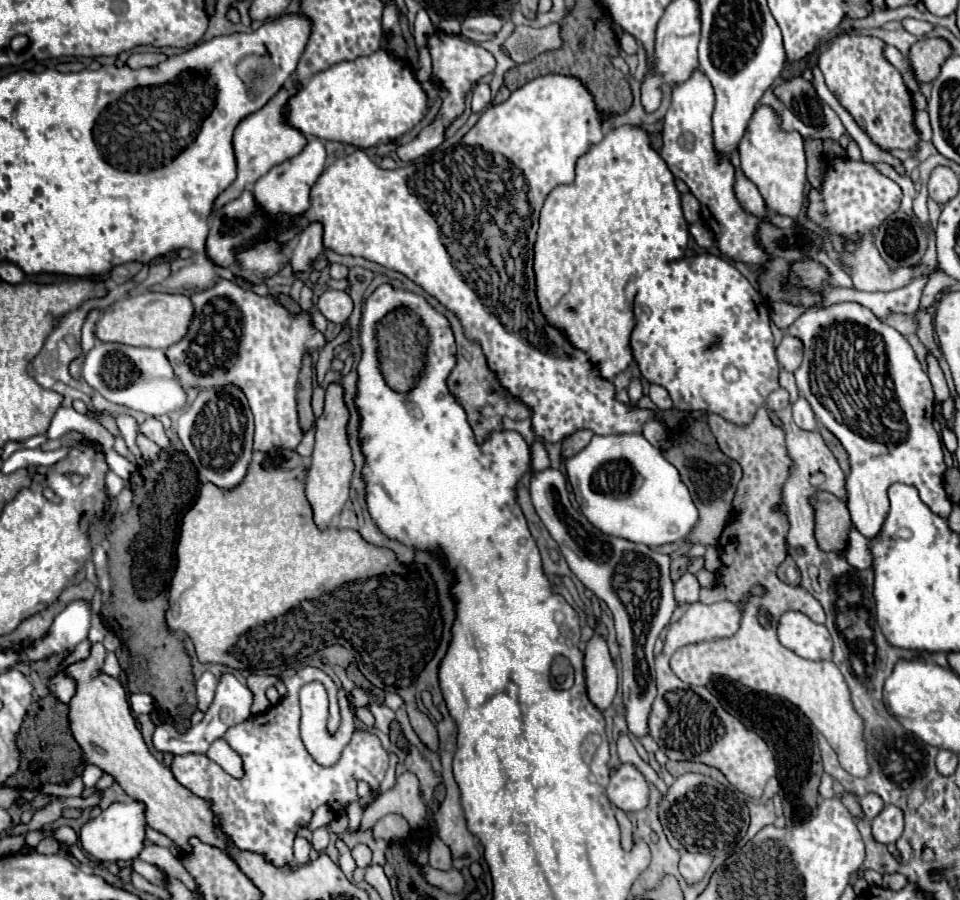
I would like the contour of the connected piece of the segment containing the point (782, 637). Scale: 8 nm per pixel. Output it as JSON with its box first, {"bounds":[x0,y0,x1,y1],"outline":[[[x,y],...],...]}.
{"bounds":[778,610,832,660],"outline":[[[788,610],[788,612],[784,612],[784,616],[780,616],[780,620],[778,620],[778,640],[780,640],[782,646],[796,652],[800,658],[832,660],[832,636],[830,636],[828,628],[824,624],[816,624],[814,620],[810,620],[802,612]]]}

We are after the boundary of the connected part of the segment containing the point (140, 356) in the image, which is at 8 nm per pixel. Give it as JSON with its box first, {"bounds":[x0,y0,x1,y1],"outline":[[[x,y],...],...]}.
{"bounds":[82,342,186,418],"outline":[[[96,342],[84,358],[82,376],[106,400],[154,418],[186,408],[186,390],[176,380],[176,372],[172,372],[172,364],[164,356],[164,350]]]}

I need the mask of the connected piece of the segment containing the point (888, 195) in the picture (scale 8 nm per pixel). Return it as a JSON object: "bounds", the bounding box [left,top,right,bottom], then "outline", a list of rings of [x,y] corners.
{"bounds":[808,158,902,234],"outline":[[[836,158],[828,164],[822,190],[812,190],[808,200],[808,216],[822,228],[838,234],[864,234],[878,228],[892,212],[898,210],[902,190],[896,182],[882,176],[872,164],[856,162],[850,158]]]}

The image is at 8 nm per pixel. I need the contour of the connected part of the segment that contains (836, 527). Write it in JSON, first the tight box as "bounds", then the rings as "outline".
{"bounds":[812,492,852,552],"outline":[[[816,492],[812,496],[812,508],[816,512],[814,536],[820,550],[840,552],[848,542],[848,530],[852,526],[846,502],[838,500],[830,492]]]}

